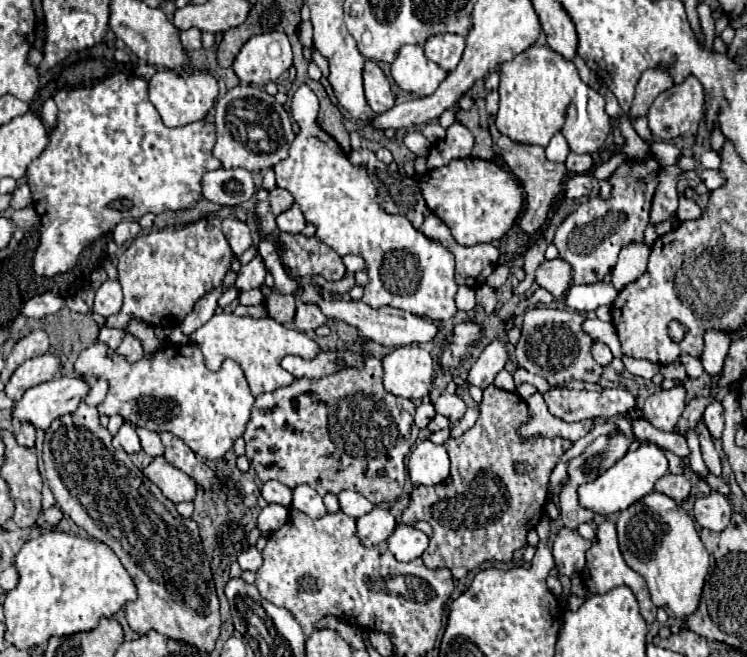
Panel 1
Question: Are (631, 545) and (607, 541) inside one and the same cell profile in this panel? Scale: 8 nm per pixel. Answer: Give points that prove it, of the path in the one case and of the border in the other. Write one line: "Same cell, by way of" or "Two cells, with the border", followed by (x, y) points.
Two cells, with the border (616, 524), (618, 543), (620, 551), (624, 556), (624, 561), (644, 578), (652, 603), (657, 608)

